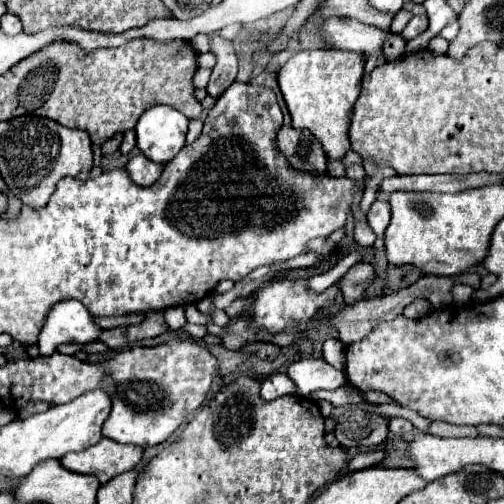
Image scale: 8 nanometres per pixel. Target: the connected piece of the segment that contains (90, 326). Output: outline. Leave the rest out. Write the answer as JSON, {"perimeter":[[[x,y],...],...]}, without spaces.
{"perimeter":[[[78,300],[58,302],[46,316],[44,330],[38,338],[40,356],[54,354],[58,344],[90,344],[96,342],[102,328],[94,322],[94,316]]]}

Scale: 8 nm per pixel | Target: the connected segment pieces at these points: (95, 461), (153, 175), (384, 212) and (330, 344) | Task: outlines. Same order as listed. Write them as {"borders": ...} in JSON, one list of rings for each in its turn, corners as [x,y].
{"borders":[[[[102,438],[98,444],[82,452],[66,454],[60,458],[60,464],[76,474],[92,474],[104,486],[114,476],[132,470],[142,460],[142,452],[140,446],[118,444],[110,438]]],[[[138,154],[126,164],[126,172],[130,180],[138,186],[152,186],[162,174],[162,164],[156,164],[148,160],[144,154]]],[[[376,200],[368,212],[368,224],[374,230],[376,238],[384,238],[384,230],[390,222],[390,206],[386,200]]],[[[328,338],[324,342],[324,360],[332,364],[338,370],[346,368],[346,358],[344,358],[344,344],[336,338]]]]}

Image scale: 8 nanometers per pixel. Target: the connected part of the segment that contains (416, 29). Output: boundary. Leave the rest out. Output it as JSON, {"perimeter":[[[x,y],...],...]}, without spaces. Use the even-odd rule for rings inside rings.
{"perimeter":[[[412,16],[412,20],[406,24],[406,28],[402,30],[402,38],[404,42],[410,42],[412,38],[420,36],[424,30],[428,28],[428,18],[426,16]]]}

